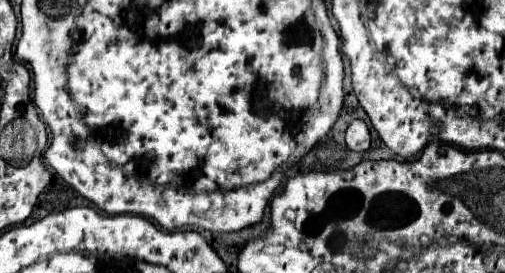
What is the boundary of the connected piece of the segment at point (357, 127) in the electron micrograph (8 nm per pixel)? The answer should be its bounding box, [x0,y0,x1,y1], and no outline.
[346,119,370,151]

